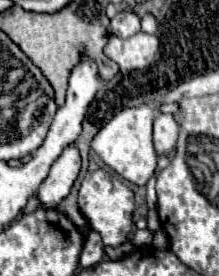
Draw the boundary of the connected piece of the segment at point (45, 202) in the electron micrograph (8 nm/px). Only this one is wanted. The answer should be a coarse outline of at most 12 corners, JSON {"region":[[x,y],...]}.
{"region":[[70,146],[36,192],[38,206],[58,208],[78,172],[80,154]]}

